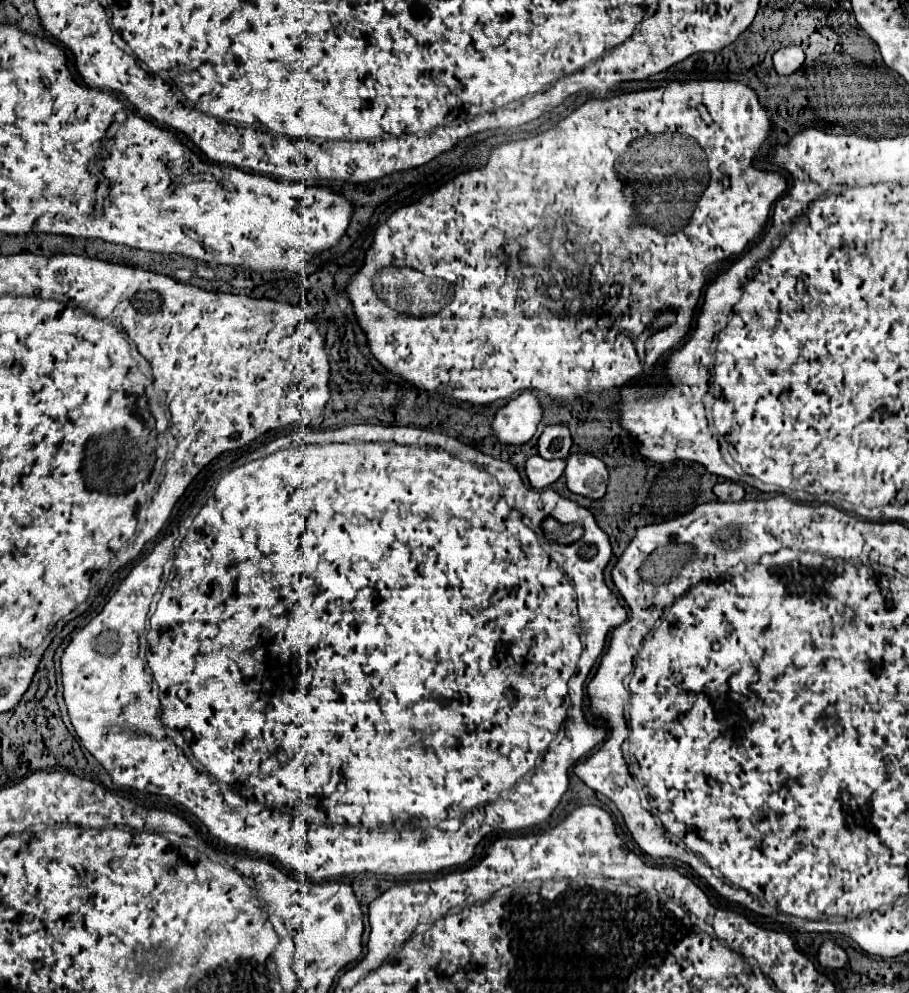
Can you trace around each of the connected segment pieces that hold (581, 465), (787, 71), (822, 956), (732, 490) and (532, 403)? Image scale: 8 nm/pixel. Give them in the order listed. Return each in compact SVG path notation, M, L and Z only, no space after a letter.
M576 453L566 459L566 485L572 493L584 495L590 499L600 499L606 493L608 485L608 469L602 459L588 455L588 453Z
M788 45L788 47L782 47L774 53L772 61L774 61L774 69L780 73L780 75L792 75L802 63L804 63L806 55L800 47L794 47L794 45Z
M832 939L824 941L822 947L818 949L818 963L822 967L830 967L830 969L840 969L846 965L846 951L842 947L838 947Z
M724 481L714 487L714 493L720 501L742 501L744 499L744 487L736 481Z
M522 393L502 405L494 419L492 431L500 443L506 445L524 445L536 433L536 427L542 419L542 409L532 393Z

